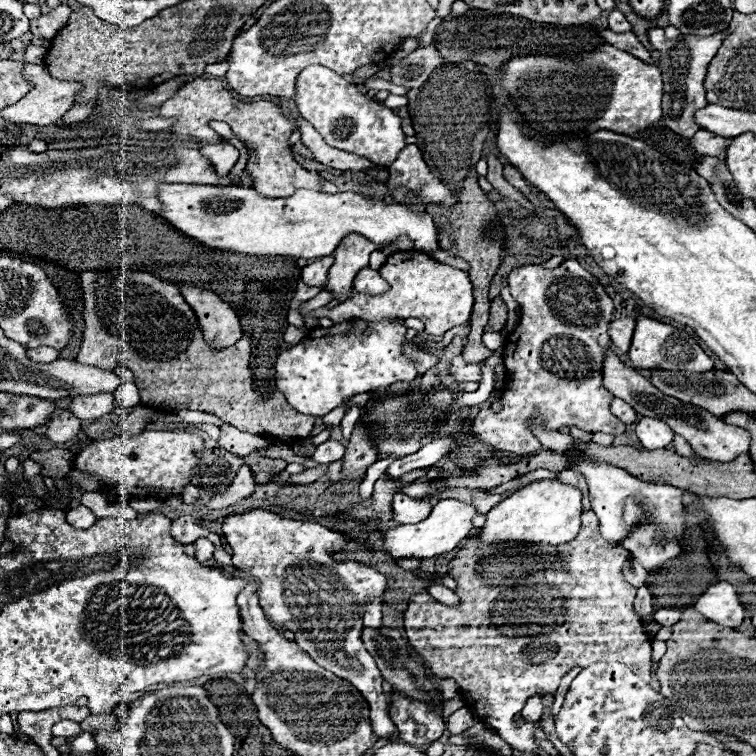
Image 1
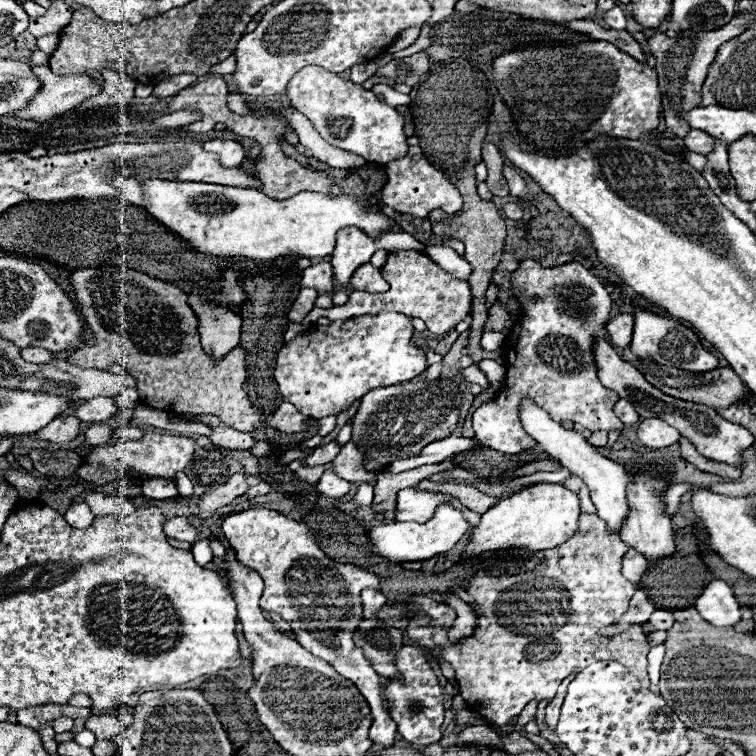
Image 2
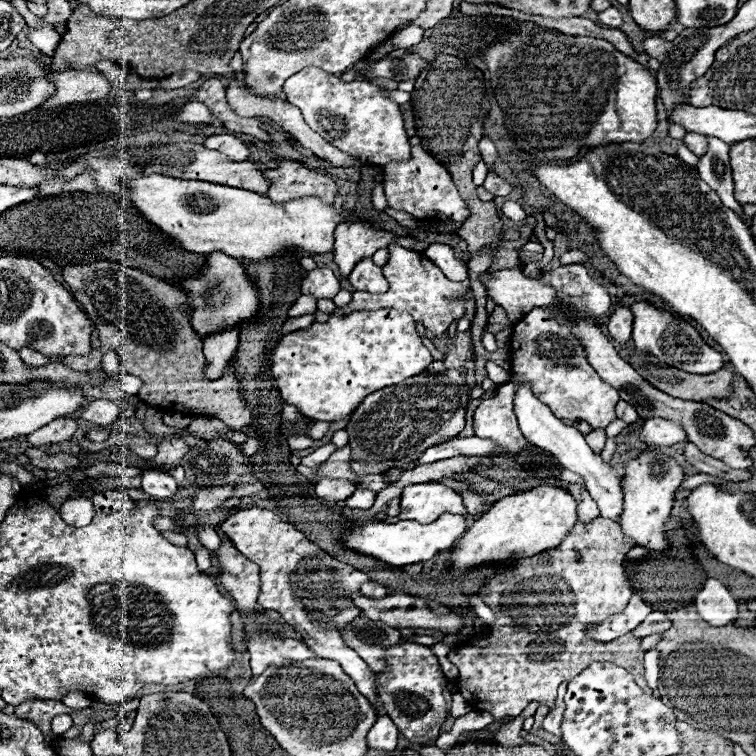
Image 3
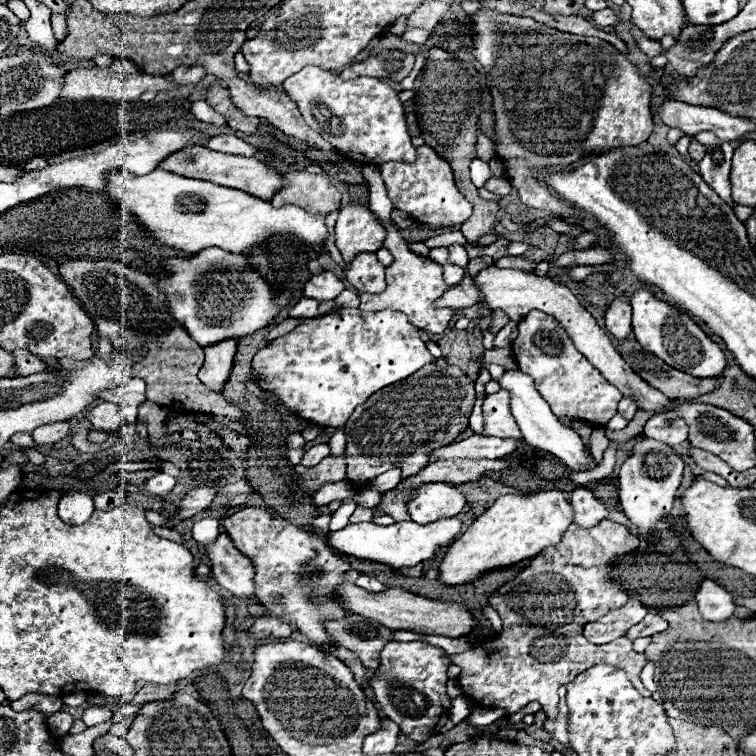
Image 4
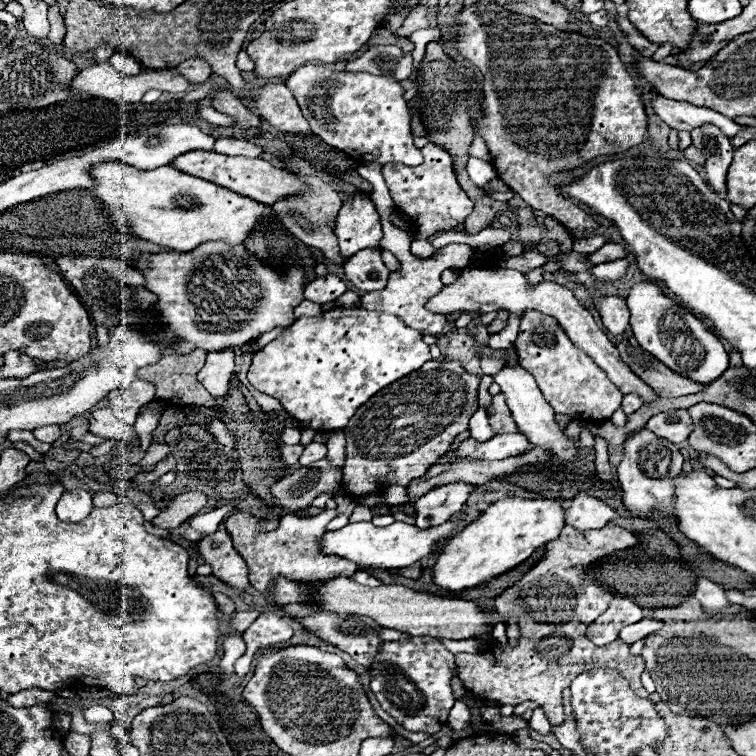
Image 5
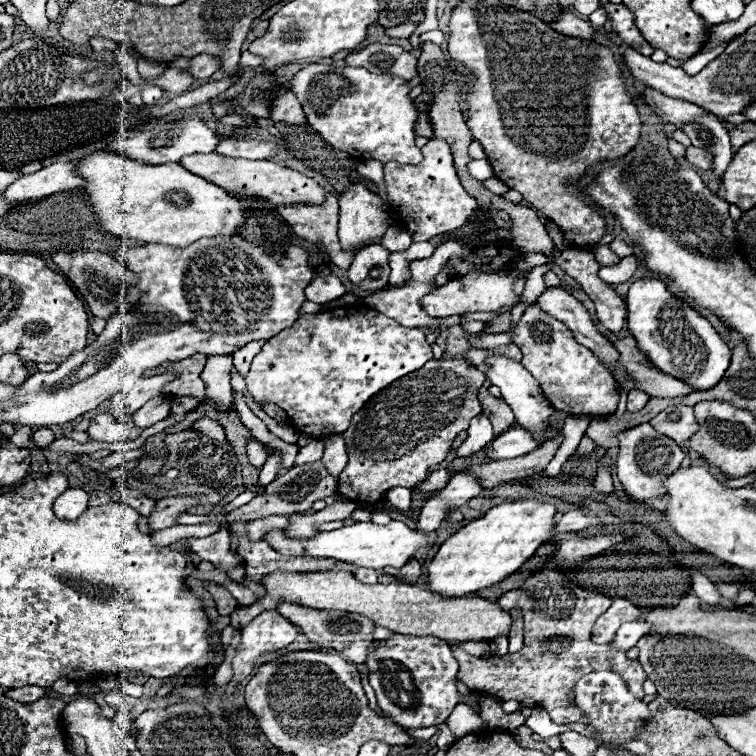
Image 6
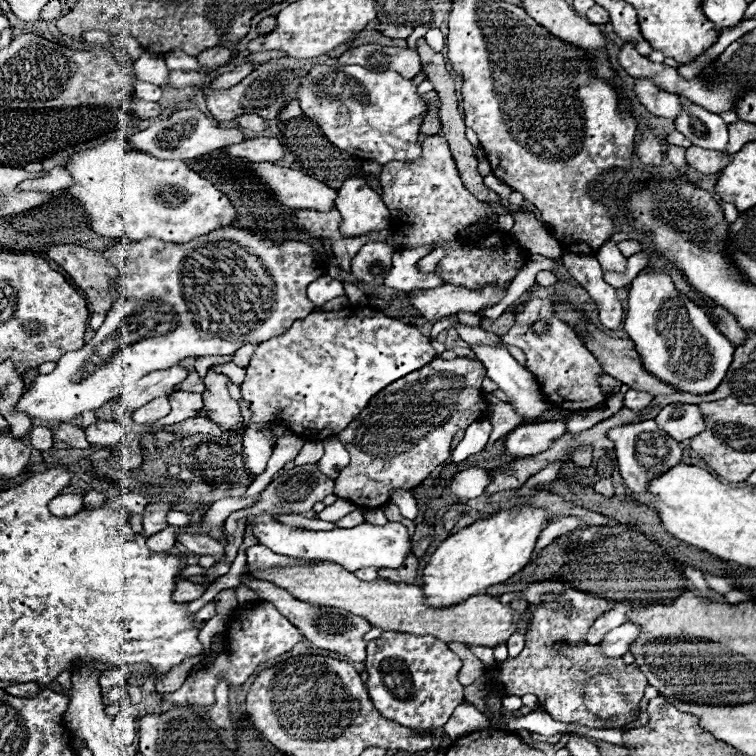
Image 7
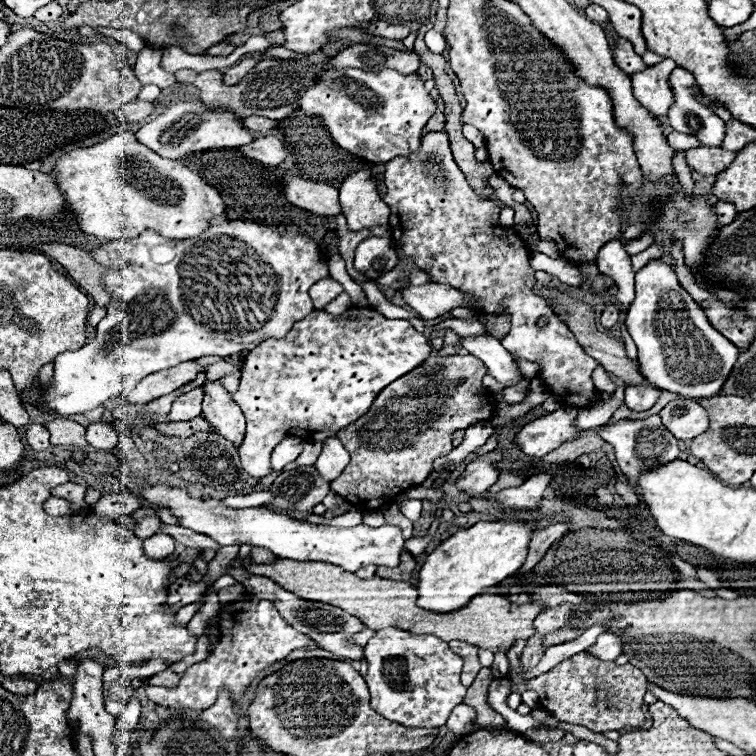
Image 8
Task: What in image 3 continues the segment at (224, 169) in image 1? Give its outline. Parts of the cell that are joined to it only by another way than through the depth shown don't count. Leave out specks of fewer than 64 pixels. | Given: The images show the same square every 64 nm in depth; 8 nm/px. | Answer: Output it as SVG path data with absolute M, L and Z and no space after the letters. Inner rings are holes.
M230 134L208 136L204 140L204 146L208 146L210 150L218 150L222 154L228 154L230 158L236 158L238 162L240 162L240 158L248 158L250 156L248 146L242 140L238 140L236 136L230 136Z

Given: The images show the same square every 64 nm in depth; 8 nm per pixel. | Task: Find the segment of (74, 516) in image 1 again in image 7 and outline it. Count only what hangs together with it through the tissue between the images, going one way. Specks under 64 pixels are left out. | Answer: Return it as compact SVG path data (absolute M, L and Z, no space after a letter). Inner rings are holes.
M60 494L56 496L50 504L48 504L50 512L58 518L70 518L74 514L78 514L82 508L84 508L84 502L82 502L82 496L66 496L66 494Z

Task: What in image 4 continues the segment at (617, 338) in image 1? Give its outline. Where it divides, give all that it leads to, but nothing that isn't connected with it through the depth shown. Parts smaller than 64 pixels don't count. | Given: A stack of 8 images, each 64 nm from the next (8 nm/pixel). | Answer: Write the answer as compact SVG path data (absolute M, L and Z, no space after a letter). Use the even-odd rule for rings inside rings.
M612 300L606 308L604 308L604 322L606 322L606 330L618 338L624 340L630 336L632 328L630 322L632 320L632 312L630 312L630 304L628 302L620 302L620 300Z

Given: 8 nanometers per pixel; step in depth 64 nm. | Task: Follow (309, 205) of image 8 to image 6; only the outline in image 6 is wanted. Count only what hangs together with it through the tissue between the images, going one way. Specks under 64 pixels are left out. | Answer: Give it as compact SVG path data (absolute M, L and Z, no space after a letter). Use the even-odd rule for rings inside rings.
M216 152L212 154L194 154L194 156L184 156L180 160L180 164L184 164L186 170L206 178L208 182L214 182L218 186L222 186L228 192L236 192L236 194L246 194L246 196L258 196L264 198L276 206L280 204L322 204L326 198L326 194L330 192L328 188L320 186L318 182L314 182L312 178L292 170L292 168L284 168L278 166L270 160L246 160L246 158L228 158L228 156L220 156Z

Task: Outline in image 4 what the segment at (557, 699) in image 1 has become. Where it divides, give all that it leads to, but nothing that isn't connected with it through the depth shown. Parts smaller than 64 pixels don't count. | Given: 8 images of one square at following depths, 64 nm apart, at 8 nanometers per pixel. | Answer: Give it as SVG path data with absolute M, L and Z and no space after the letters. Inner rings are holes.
M566 686L560 688L560 712L558 712L558 720L546 720L544 722L544 730L554 734L554 738L564 744L566 748L570 748L568 742L568 706L566 706Z

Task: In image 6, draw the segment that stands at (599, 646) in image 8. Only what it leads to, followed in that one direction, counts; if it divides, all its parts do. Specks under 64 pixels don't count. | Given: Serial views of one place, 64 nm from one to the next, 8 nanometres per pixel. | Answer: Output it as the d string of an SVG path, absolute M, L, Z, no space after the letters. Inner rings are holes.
M626 622L624 626L620 626L614 634L614 640L610 642L610 646L614 650L630 650L632 646L636 646L636 642L648 634L650 626L646 622Z

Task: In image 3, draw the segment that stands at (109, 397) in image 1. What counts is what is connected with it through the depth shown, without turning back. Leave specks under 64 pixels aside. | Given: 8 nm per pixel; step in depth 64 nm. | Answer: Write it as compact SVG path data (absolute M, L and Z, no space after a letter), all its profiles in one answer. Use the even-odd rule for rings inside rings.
M92 400L82 410L80 418L88 420L88 422L94 422L100 428L106 428L106 426L112 426L112 424L118 422L120 406L116 402L112 402L112 400Z

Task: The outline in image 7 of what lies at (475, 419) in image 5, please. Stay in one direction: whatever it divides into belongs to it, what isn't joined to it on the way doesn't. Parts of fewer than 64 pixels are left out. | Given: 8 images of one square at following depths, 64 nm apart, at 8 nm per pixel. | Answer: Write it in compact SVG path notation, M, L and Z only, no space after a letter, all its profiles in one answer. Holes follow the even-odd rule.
M486 418L472 422L472 426L466 428L466 436L462 438L462 442L452 450L452 462L462 462L468 456L480 452L488 442L490 432L492 432L492 424Z

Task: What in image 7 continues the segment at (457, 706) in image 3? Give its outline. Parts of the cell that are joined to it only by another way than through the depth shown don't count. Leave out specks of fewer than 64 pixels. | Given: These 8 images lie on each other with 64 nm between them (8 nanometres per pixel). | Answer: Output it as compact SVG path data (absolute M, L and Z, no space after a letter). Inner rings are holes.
M460 704L454 714L450 716L450 720L444 724L444 730L450 738L462 738L474 730L484 730L488 728L490 722L482 716L482 712L478 712L474 706L470 704Z

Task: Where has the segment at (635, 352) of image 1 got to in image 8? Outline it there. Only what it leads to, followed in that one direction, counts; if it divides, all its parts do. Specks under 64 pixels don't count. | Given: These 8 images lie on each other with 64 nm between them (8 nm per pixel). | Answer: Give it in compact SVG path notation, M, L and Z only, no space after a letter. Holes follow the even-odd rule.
M652 258L636 272L636 298L628 310L626 328L638 346L638 372L650 384L692 400L718 396L740 352L712 330L704 310L680 286L672 266L660 258Z

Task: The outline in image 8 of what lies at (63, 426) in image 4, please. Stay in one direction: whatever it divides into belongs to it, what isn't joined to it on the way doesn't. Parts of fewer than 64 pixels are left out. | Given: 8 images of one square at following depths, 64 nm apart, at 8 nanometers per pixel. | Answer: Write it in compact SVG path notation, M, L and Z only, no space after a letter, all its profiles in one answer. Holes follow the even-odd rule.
M30 424L26 430L26 442L30 444L32 450L46 450L50 446L50 434L44 426L40 424Z

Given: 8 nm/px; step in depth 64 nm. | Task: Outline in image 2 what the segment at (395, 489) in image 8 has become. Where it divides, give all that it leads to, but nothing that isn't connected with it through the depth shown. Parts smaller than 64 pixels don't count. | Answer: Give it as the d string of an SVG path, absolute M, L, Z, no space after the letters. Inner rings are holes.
M460 376L436 380L416 378L368 392L360 400L360 408L352 422L352 442L364 454L366 470L382 470L400 458L420 454L430 442L448 438L458 428L462 398Z

